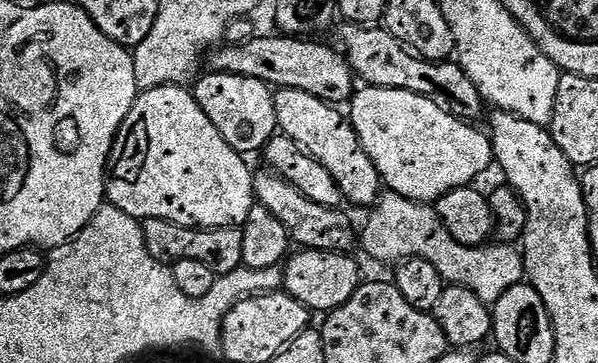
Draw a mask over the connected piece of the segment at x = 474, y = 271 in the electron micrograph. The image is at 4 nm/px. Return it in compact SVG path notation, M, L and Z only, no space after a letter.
M387 190L366 216L367 225L361 228L361 248L363 244L364 250L383 264L395 266L404 260L433 262L444 282L473 290L473 294L489 306L494 306L510 288L524 283L523 254L518 247L498 242L478 248L465 246L445 230L431 204L418 204L416 200Z

